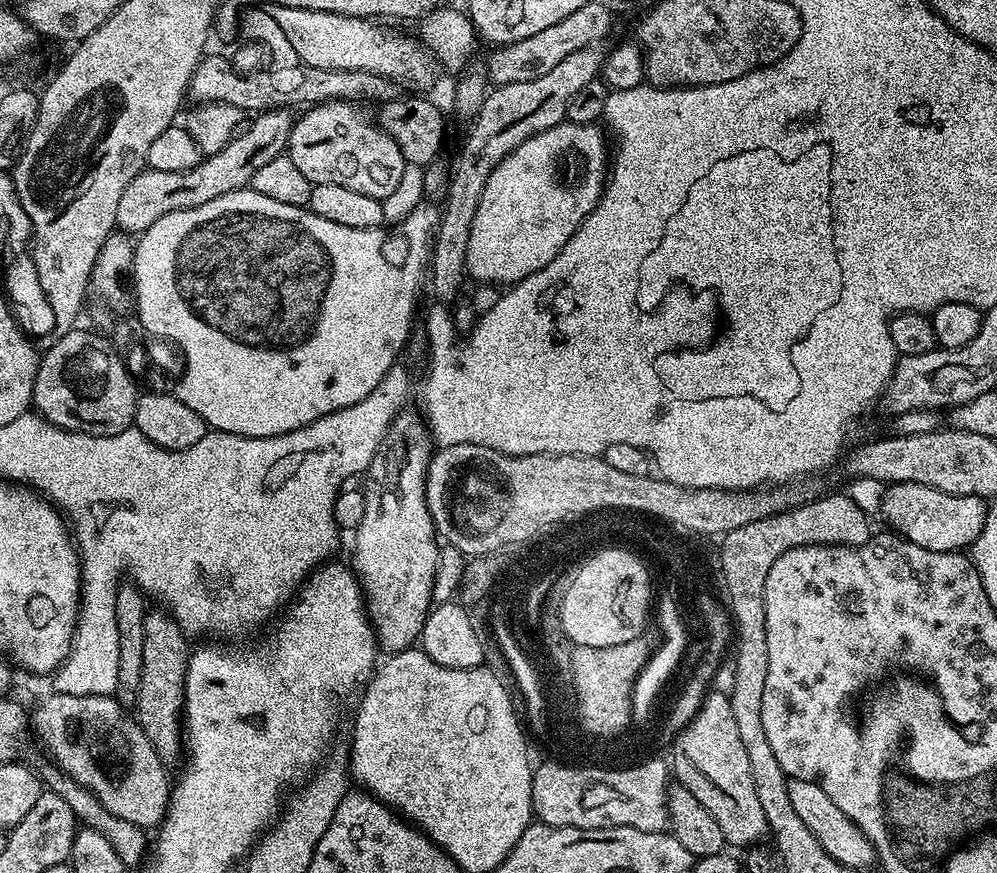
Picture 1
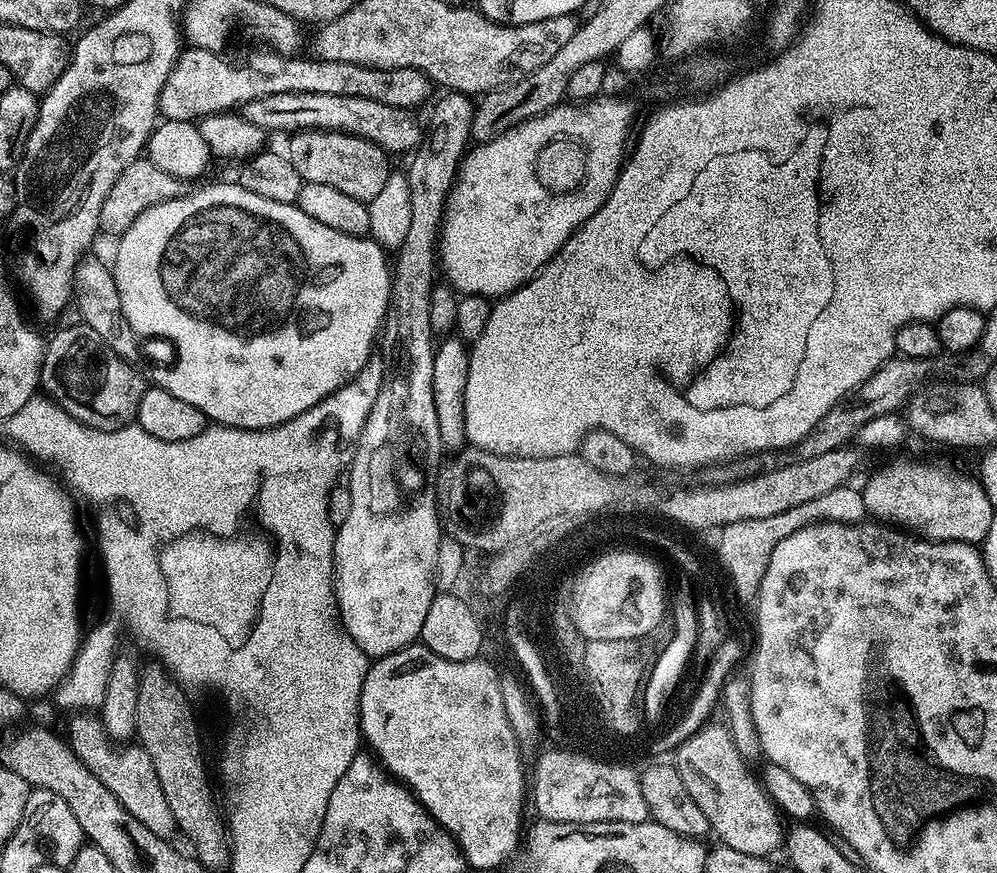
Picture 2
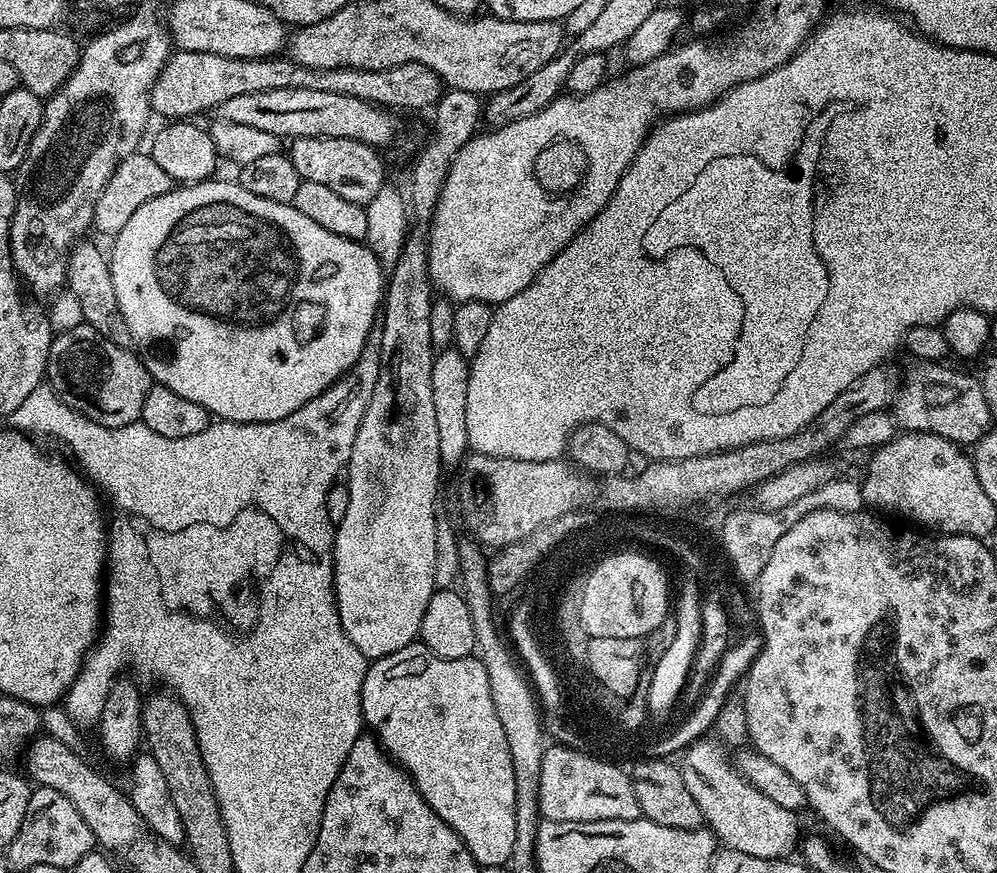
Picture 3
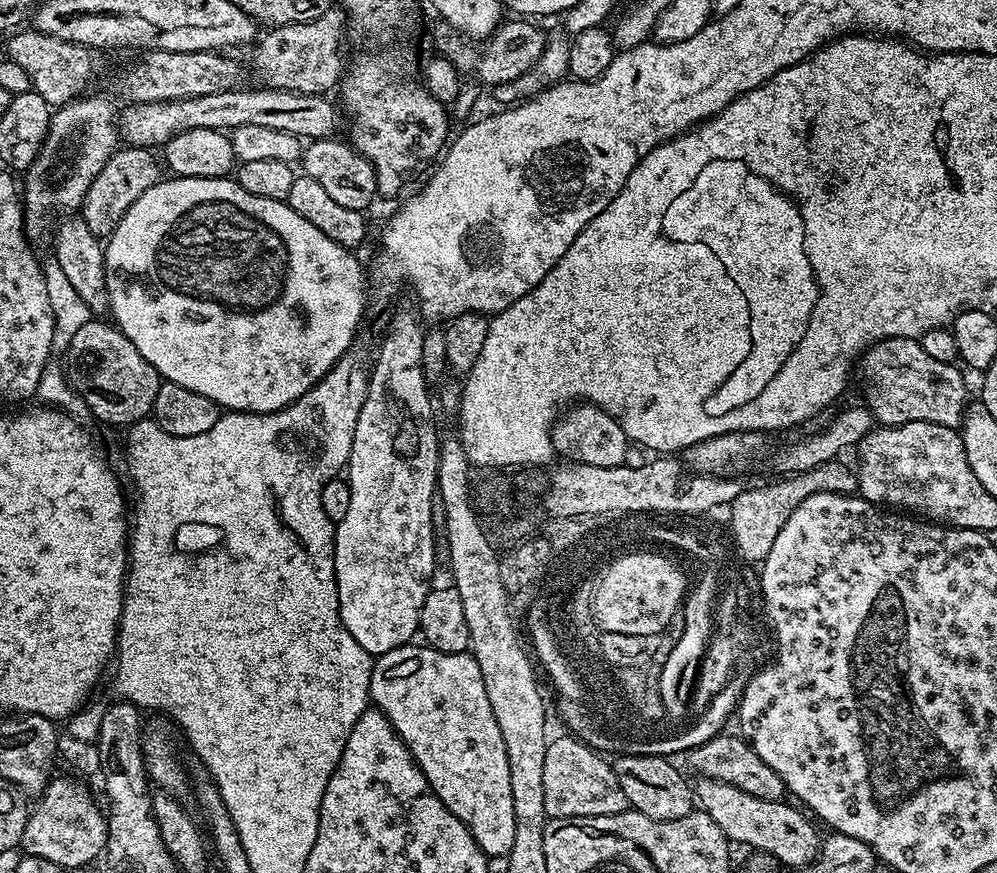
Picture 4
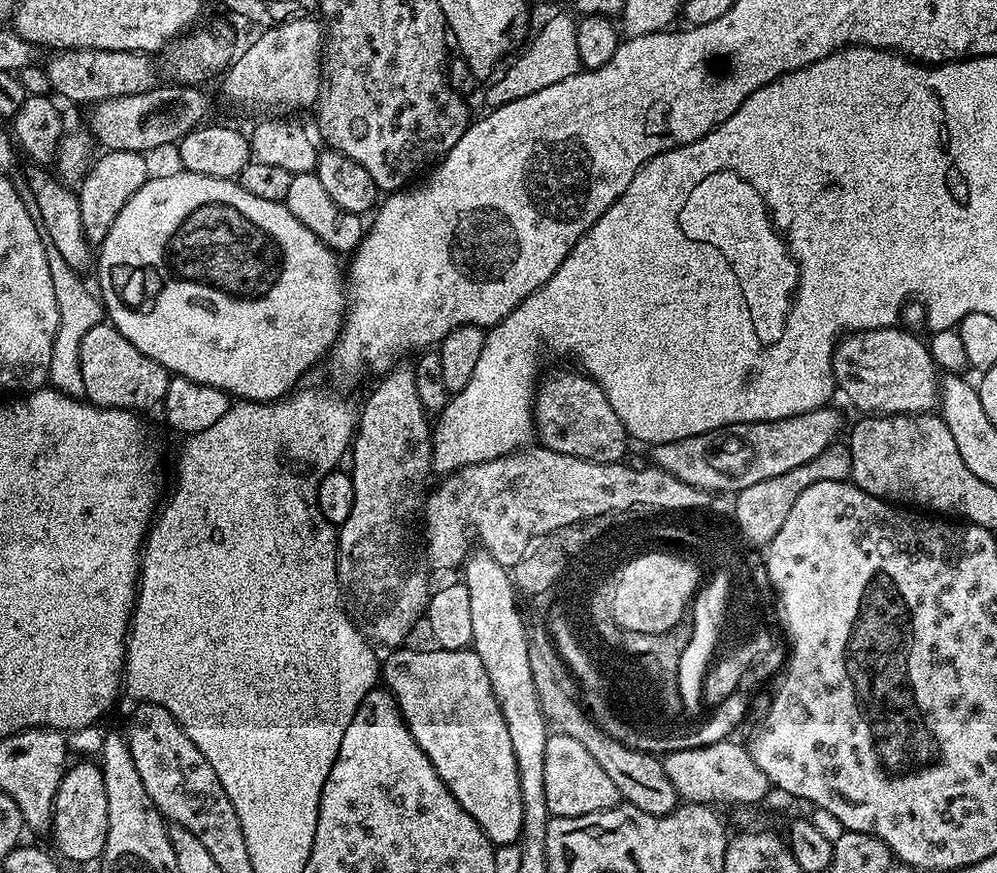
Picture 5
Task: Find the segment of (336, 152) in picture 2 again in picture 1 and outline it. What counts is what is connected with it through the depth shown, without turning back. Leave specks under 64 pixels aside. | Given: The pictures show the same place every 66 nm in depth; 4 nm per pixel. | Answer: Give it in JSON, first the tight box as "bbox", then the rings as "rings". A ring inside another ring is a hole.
{"bbox":[286,100,406,201],"rings":[[[326,100],[301,111],[304,113],[298,116],[293,123],[292,133],[288,135],[286,154],[312,184],[347,186],[349,190],[358,190],[358,194],[370,194],[370,198],[384,201],[398,186],[406,161],[390,134],[386,134],[379,123],[372,121],[371,124],[356,107],[355,103],[347,100]]]}

